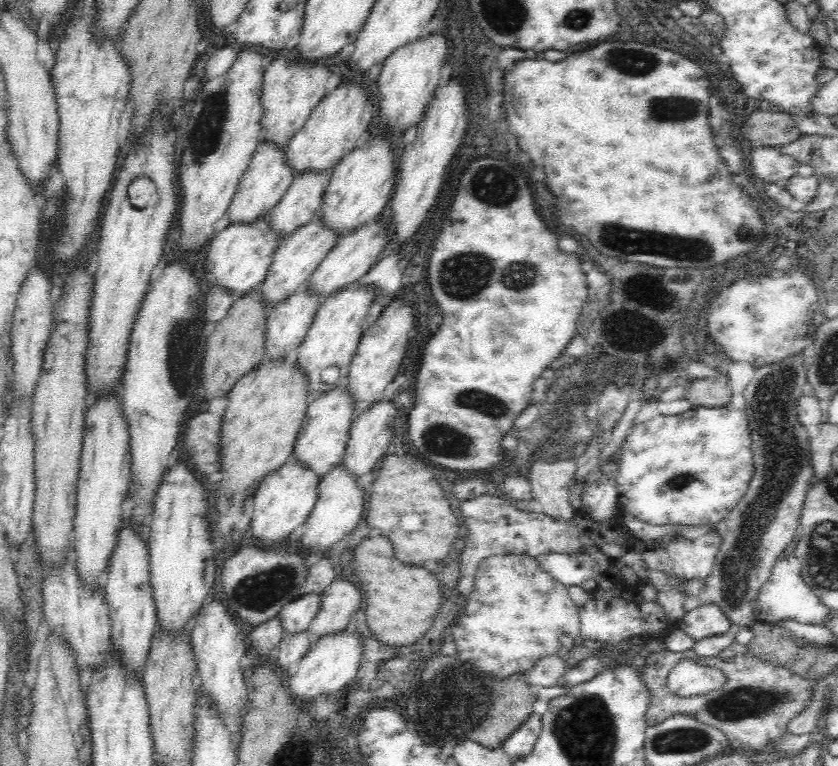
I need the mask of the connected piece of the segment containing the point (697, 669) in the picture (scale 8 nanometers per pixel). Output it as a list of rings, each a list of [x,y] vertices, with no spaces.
[[[682,657],[667,677],[667,687],[681,697],[706,696],[728,682],[720,668],[707,666],[696,658]]]

